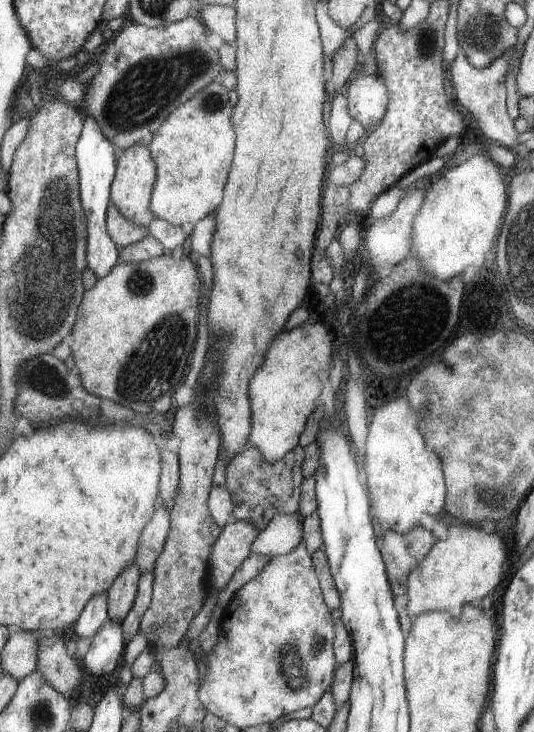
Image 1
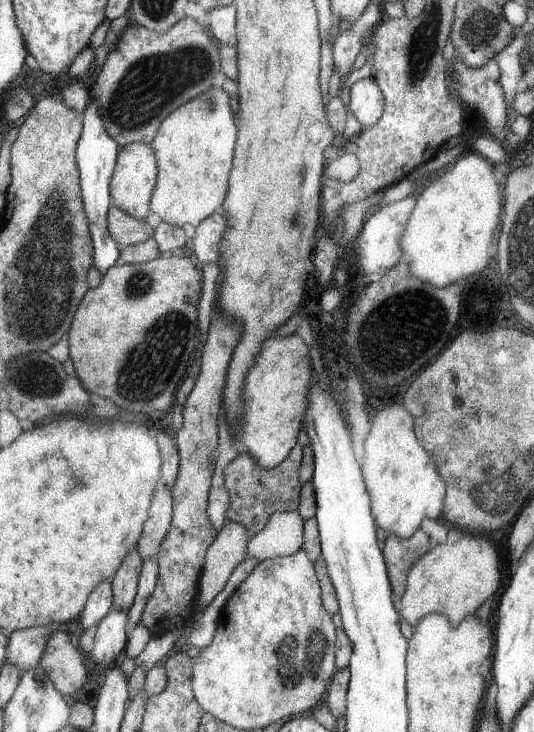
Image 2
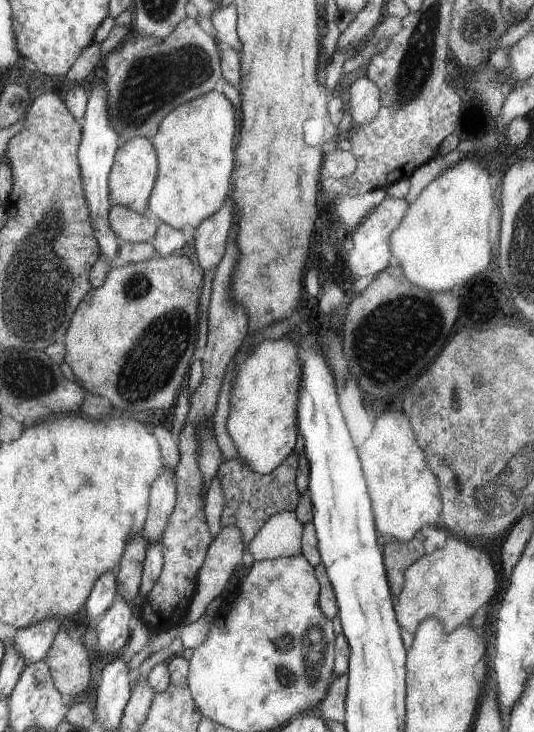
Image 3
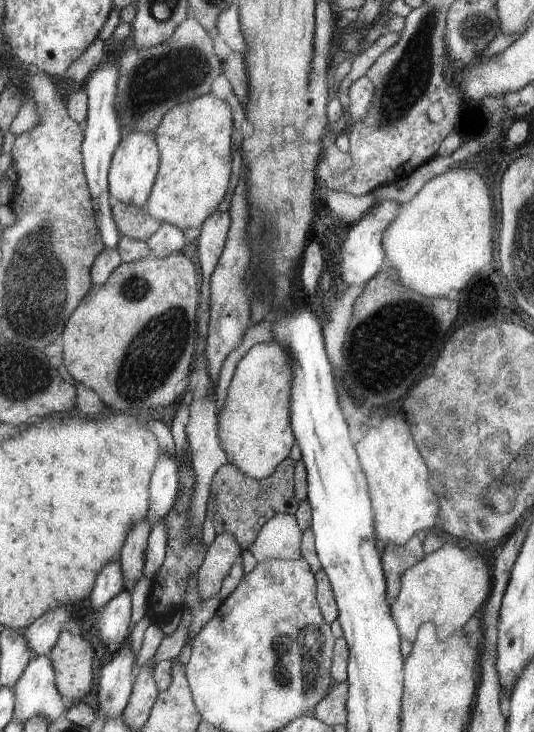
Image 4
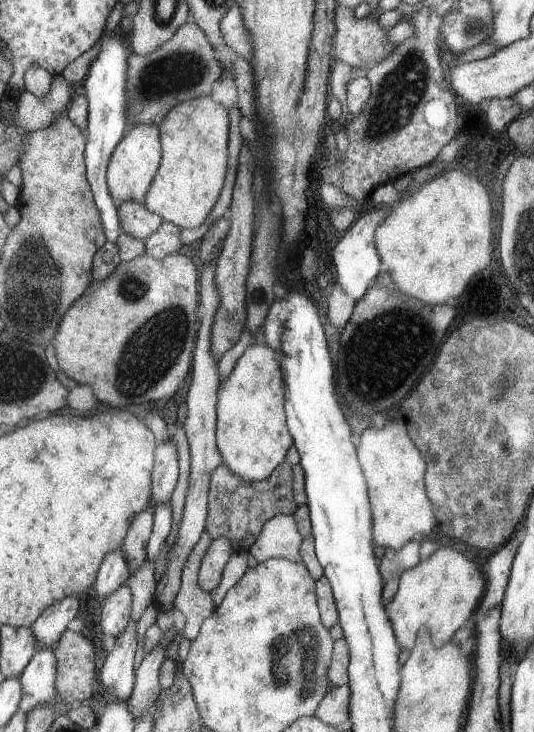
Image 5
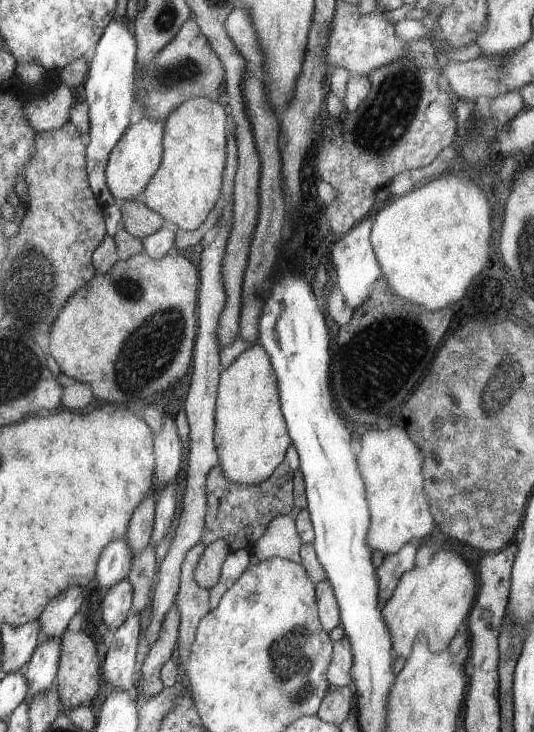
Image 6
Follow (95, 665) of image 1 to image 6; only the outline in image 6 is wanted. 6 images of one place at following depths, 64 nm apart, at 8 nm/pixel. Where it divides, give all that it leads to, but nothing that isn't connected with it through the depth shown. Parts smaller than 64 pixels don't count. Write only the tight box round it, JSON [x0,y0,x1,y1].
[103,579,132,632]

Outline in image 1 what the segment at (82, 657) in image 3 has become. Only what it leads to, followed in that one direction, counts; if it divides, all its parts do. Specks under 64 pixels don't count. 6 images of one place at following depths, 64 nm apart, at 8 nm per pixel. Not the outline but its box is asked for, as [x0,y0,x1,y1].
[39,634,82,694]

